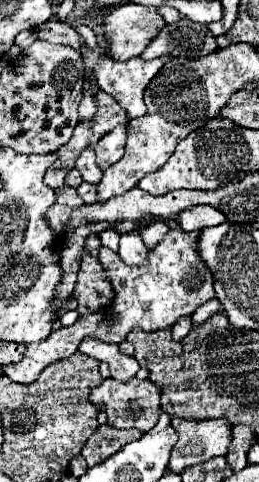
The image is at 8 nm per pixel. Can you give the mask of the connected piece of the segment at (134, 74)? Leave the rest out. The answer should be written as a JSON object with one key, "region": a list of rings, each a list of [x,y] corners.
{"region":[[[102,55],[94,67],[96,85],[110,93],[128,113],[128,117],[140,117],[146,113],[142,93],[146,83],[165,65],[168,59],[158,57],[144,60],[140,57],[128,61],[114,61],[108,55]]]}

